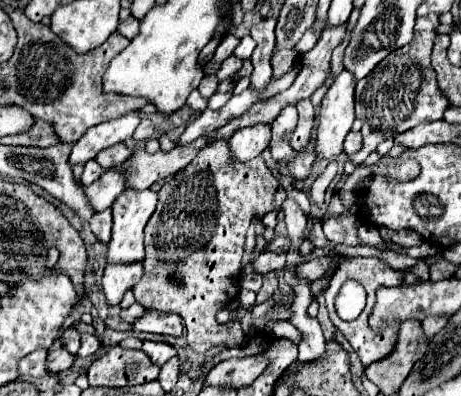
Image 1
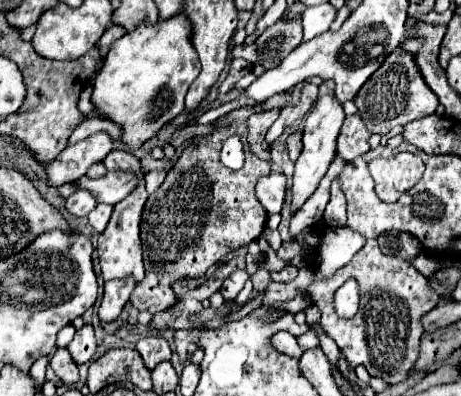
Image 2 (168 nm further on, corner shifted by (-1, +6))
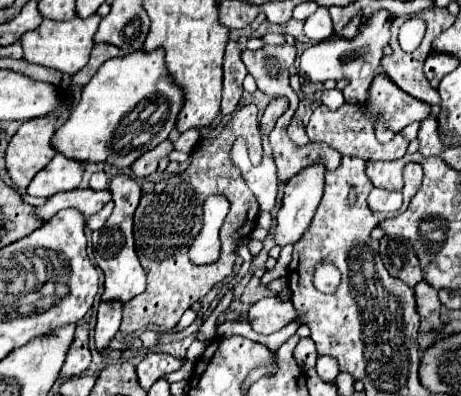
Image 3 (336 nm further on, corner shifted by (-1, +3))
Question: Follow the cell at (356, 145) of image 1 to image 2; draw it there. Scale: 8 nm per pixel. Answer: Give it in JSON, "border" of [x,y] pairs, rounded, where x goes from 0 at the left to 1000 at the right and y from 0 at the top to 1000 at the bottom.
{"border":[[[777,288],[751,293],[746,313],[733,338],[733,394],[751,409],[764,409],[764,399],[777,399],[803,379],[798,369],[803,328],[790,318],[785,298]]]}

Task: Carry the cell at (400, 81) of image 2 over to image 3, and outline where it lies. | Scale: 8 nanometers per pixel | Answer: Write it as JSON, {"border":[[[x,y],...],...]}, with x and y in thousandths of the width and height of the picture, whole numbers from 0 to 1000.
{"border":[[[820,184],[803,215],[803,255],[790,280],[811,311],[833,311],[846,331],[863,336],[881,316],[924,301],[933,265],[876,235],[846,194]]]}

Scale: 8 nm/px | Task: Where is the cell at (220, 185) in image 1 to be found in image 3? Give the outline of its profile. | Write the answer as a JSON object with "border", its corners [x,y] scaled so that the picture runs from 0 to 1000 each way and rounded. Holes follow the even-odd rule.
{"border":[[[538,260],[512,270],[499,311],[464,351],[438,351],[425,361],[412,391],[408,427],[373,442],[369,452],[338,462],[330,487],[308,492],[291,543],[291,598],[295,598],[295,639],[321,694],[321,715],[308,745],[295,745],[286,760],[269,770],[265,826],[260,826],[269,846],[299,841],[330,811],[351,821],[356,833],[371,833],[421,763],[438,755],[469,715],[477,715],[495,689],[503,689],[503,669],[516,649],[508,629],[516,609],[538,598],[538,588],[555,573],[560,513],[547,482],[538,477],[525,437],[495,407],[495,381],[503,371],[503,356],[516,341],[525,341],[534,346],[547,407],[551,412],[564,407],[573,381],[555,306],[560,306],[555,265]],[[456,492],[486,492],[499,508],[499,538],[477,578],[482,634],[473,659],[451,669],[421,669],[408,649],[408,629],[421,598],[430,593],[430,583],[438,578],[438,518]]]}

